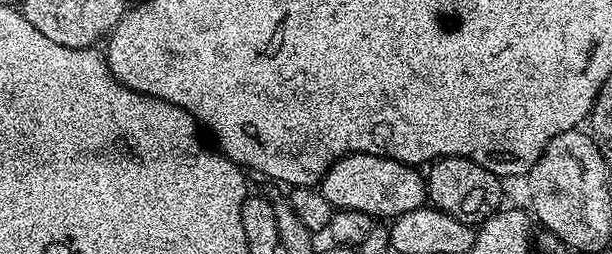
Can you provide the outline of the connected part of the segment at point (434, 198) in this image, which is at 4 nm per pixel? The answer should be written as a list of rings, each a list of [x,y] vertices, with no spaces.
[[[448,156],[437,158],[435,162],[429,163],[427,170],[430,171],[425,171],[424,179],[429,205],[460,220],[464,225],[477,228],[503,209],[503,179],[499,175],[488,172],[488,168],[467,158]]]

